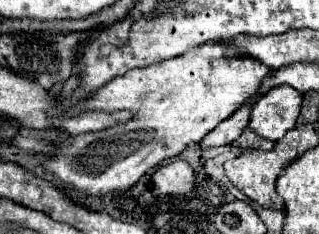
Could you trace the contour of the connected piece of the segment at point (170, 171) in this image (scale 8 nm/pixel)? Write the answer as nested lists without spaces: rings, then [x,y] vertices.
[[[186,161],[162,165],[152,175],[154,195],[184,195],[194,187],[194,171]]]

